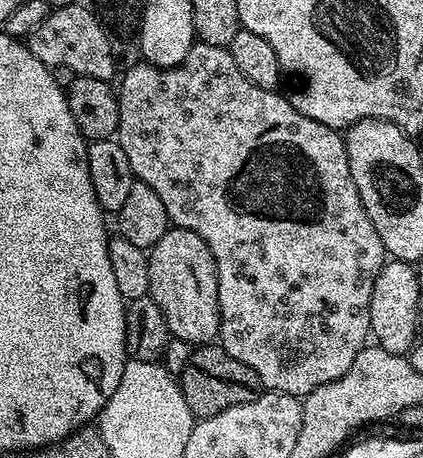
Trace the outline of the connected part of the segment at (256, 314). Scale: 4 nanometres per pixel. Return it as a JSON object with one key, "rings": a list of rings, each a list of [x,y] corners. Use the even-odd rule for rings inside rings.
{"rings":[[[194,43],[191,51],[187,55],[187,59],[183,59],[183,63],[179,63],[170,69],[160,69],[157,65],[148,63],[140,64],[133,65],[126,73],[124,70],[120,74],[119,82],[121,81],[121,89],[119,85],[119,88],[116,90],[117,102],[119,103],[119,127],[117,128],[115,139],[121,144],[123,151],[127,154],[127,163],[131,163],[131,171],[133,172],[134,178],[143,183],[147,183],[147,187],[151,187],[151,191],[155,191],[155,195],[159,195],[159,199],[163,202],[163,207],[167,207],[167,215],[169,216],[170,222],[178,229],[195,231],[195,235],[199,235],[199,239],[203,239],[203,243],[207,243],[207,247],[215,259],[217,278],[219,279],[219,307],[221,308],[219,344],[221,348],[227,351],[227,355],[239,359],[239,363],[247,363],[247,367],[251,367],[251,371],[255,371],[255,375],[259,375],[262,386],[266,390],[275,393],[286,393],[298,399],[304,399],[308,393],[315,391],[315,387],[319,387],[323,383],[331,383],[335,379],[339,379],[339,375],[347,375],[351,363],[355,363],[355,355],[359,355],[359,351],[366,348],[367,342],[371,337],[369,332],[371,291],[375,287],[375,275],[385,266],[387,254],[383,243],[379,239],[379,231],[375,231],[375,227],[371,223],[371,219],[359,199],[359,191],[355,187],[355,179],[351,179],[351,167],[347,159],[344,136],[338,130],[327,127],[323,123],[319,123],[315,119],[303,115],[293,106],[293,102],[288,96],[280,97],[280,92],[264,89],[263,87],[255,87],[255,83],[251,83],[251,79],[247,79],[247,75],[243,75],[243,71],[239,71],[239,67],[235,67],[235,59],[231,59],[229,50],[224,45],[202,45],[200,43]]]}

